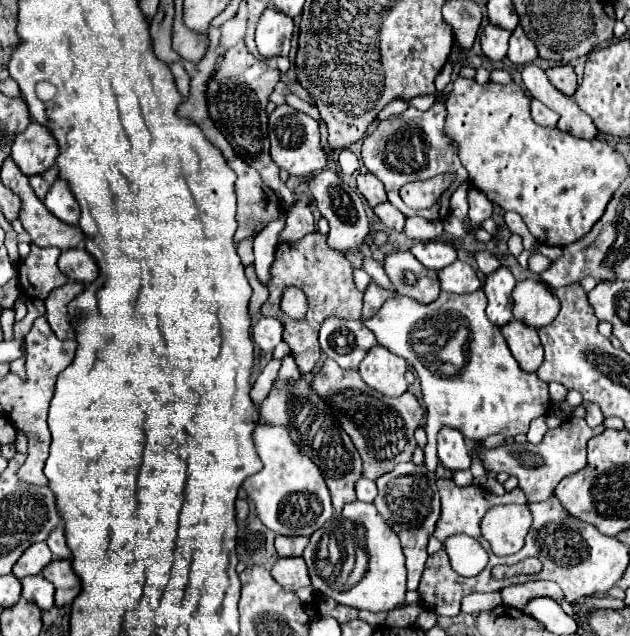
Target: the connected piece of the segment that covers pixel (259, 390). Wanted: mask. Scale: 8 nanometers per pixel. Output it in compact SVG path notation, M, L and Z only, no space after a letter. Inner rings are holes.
M271 360L271 362L263 368L261 376L257 378L257 382L255 382L253 388L251 388L251 400L253 400L253 404L255 404L257 410L261 408L263 400L267 398L267 394L269 394L271 388L273 388L273 380L275 380L275 376L277 376L279 364L281 364L279 360Z

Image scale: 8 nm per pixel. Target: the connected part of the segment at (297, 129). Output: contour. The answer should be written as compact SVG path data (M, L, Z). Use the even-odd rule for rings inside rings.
M279 104L269 114L267 132L271 140L271 158L281 170L287 170L291 176L309 178L309 174L317 174L327 166L327 156L319 138L319 122L307 116L305 112L299 112L289 104Z

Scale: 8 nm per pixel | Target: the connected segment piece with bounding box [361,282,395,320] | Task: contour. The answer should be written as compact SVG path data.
M369 284L367 286L367 290L365 290L365 300L363 300L363 320L367 320L367 318L371 318L371 316L375 316L375 312L389 300L389 298L393 298L395 294L391 292L391 290L385 290L385 288L381 288L379 284Z

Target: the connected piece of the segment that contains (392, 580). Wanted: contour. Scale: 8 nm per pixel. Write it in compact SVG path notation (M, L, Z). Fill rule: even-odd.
M355 500L351 504L345 506L345 512L357 512L357 520L359 524L367 526L367 550L369 550L369 568L365 572L365 576L361 578L359 584L355 584L355 588L347 590L347 592L337 592L337 590L331 590L329 582L323 580L319 574L317 574L317 568L315 568L315 554L317 554L317 548L319 548L319 542L321 542L321 536L323 536L323 528L319 534L313 534L311 536L311 542L309 546L305 548L303 552L303 558L307 562L307 568L309 568L309 576L311 576L311 584L313 584L313 590L315 592L323 592L331 598L335 598L339 604L345 604L345 606L353 606L353 608L359 608L359 610L371 610L371 612L381 612L381 610L393 610L395 606L403 604L405 600L405 556L401 552L401 544L399 544L399 538L397 534L393 532L393 528L379 516L379 512L375 507L375 504L367 504Z

